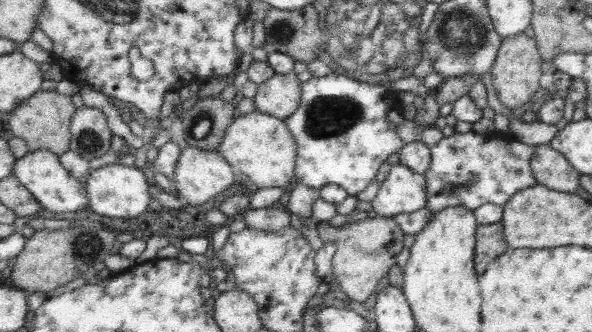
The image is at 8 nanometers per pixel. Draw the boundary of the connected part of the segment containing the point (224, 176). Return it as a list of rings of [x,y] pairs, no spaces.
[[[189,146],[182,152],[177,172],[175,172],[175,182],[175,190],[178,194],[183,195],[191,205],[201,206],[201,204],[211,202],[217,196],[222,197],[235,185],[237,176],[235,176],[233,165],[226,160],[225,156],[221,156],[219,151],[214,152]]]

